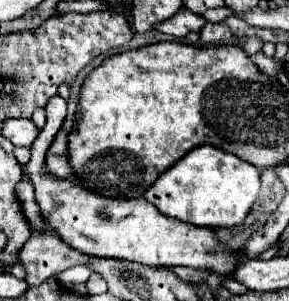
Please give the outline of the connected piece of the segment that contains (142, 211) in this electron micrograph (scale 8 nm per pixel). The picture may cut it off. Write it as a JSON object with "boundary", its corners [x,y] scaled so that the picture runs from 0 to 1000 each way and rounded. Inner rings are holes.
{"boundary":[[[176,322],[156,355],[156,382],[163,382],[163,409],[142,429],[121,475],[107,482],[107,535],[93,542],[93,568],[100,568],[100,601],[121,621],[121,661],[163,734],[163,754],[190,761],[232,814],[246,814],[253,827],[294,847],[426,860],[426,867],[460,867],[460,874],[495,874],[529,887],[633,880],[633,887],[702,894],[723,907],[758,907],[765,920],[799,914],[799,900],[813,900],[813,887],[841,874],[841,860],[827,867],[827,834],[772,821],[737,761],[578,728],[543,701],[543,688],[529,688],[495,654],[370,661],[315,635],[294,635],[273,608],[176,588],[149,555],[149,528],[156,528],[156,502],[170,495],[190,442],[204,435],[232,382],[225,329]]]}

